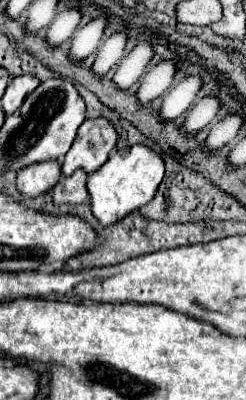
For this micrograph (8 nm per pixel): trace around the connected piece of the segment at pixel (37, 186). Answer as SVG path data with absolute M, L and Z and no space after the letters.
M48 161L48 163L34 163L30 167L24 167L18 171L16 189L24 199L36 199L44 193L48 193L60 179L60 163Z

